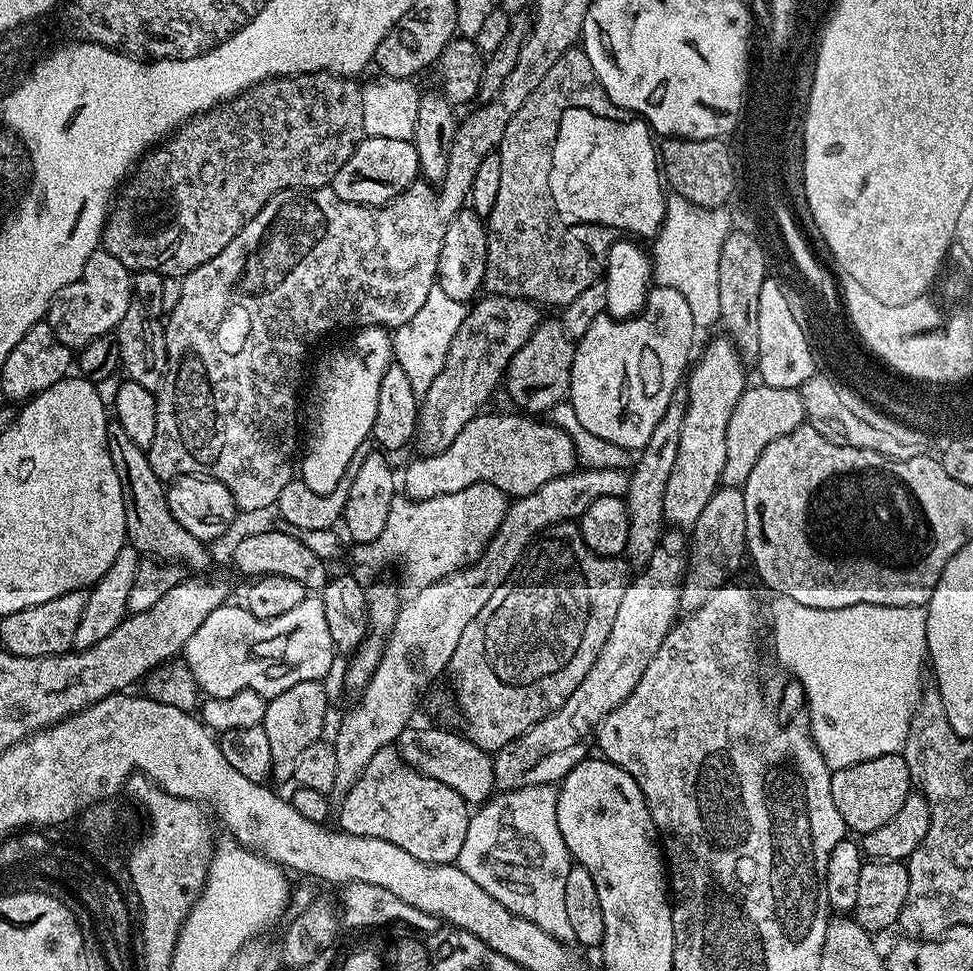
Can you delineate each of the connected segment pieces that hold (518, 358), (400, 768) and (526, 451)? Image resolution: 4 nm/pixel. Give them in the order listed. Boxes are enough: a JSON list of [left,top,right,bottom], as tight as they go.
[[502,319,575,413],[339,746,470,864],[402,414,578,500]]

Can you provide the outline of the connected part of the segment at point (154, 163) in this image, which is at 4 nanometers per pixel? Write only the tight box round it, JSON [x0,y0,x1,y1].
[103,72,365,278]

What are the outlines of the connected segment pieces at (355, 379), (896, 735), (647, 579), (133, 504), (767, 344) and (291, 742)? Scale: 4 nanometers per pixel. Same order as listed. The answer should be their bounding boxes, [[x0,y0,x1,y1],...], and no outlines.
[[298,328,394,496],[780,599,928,770],[494,531,685,792],[108,418,208,569],[754,278,818,390],[263,680,330,781]]

